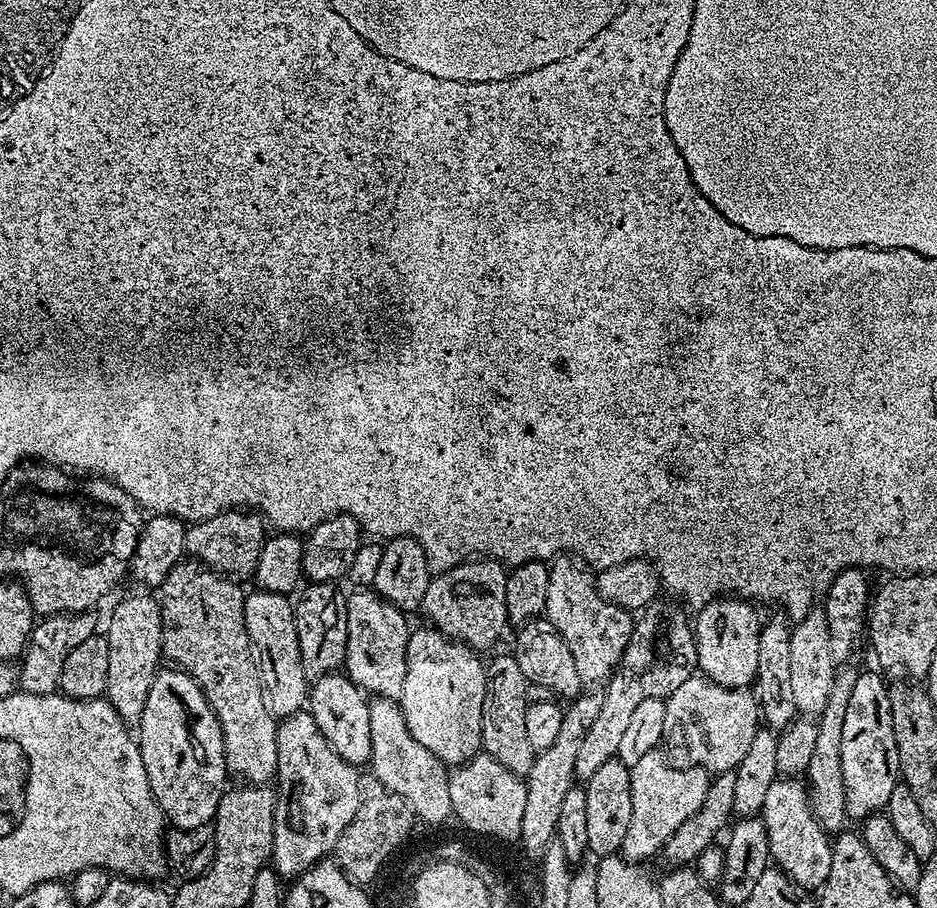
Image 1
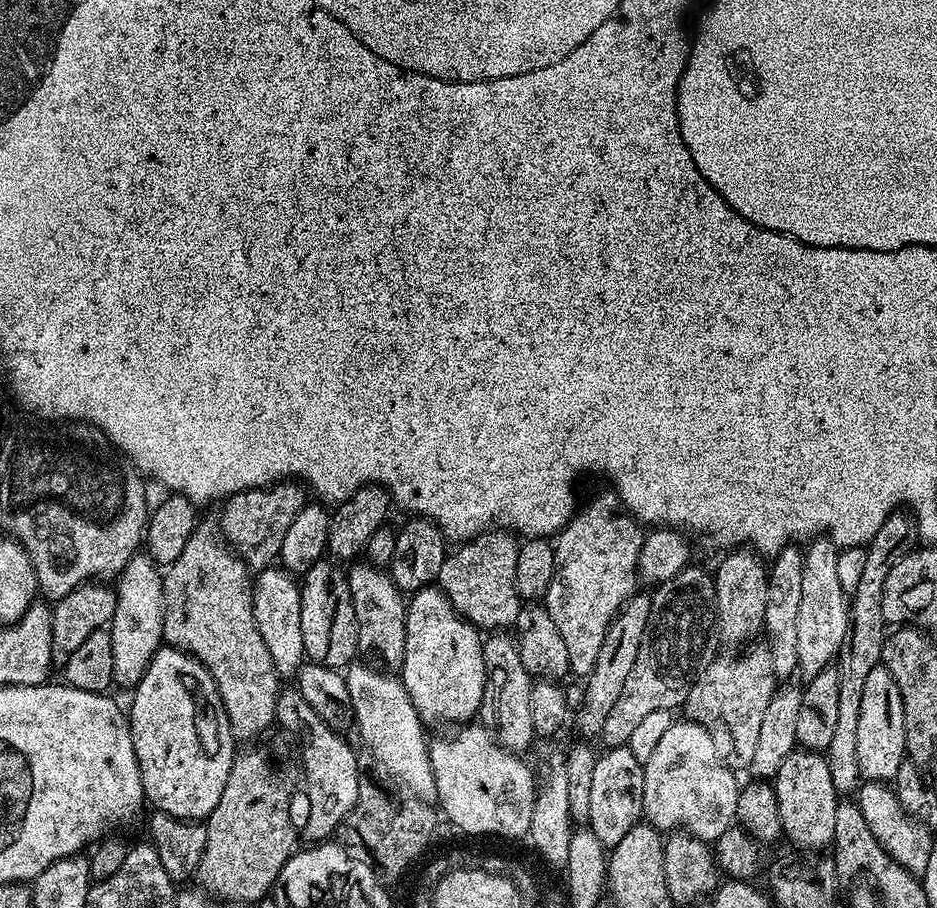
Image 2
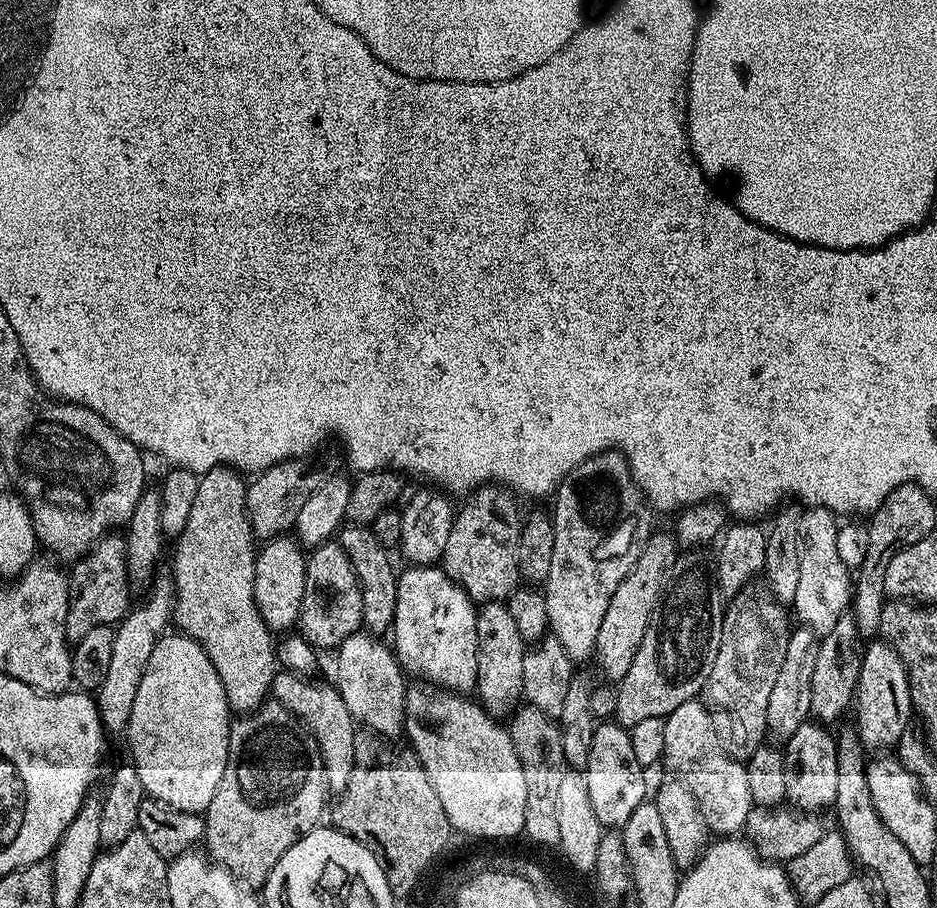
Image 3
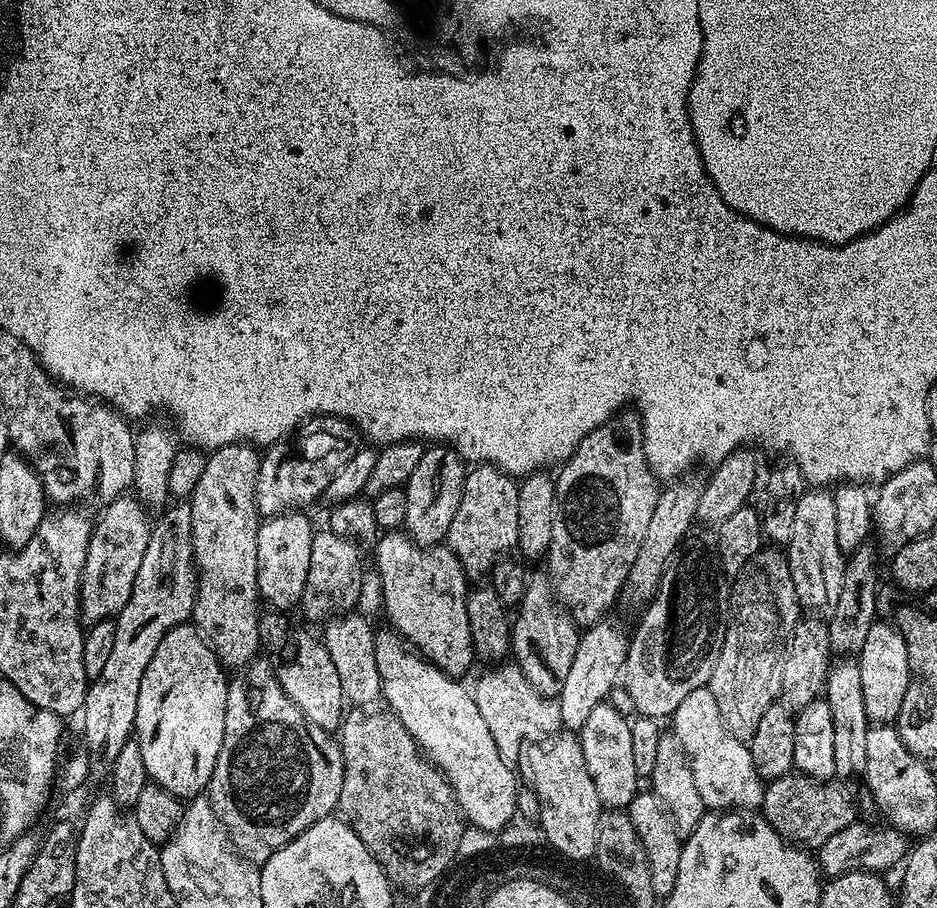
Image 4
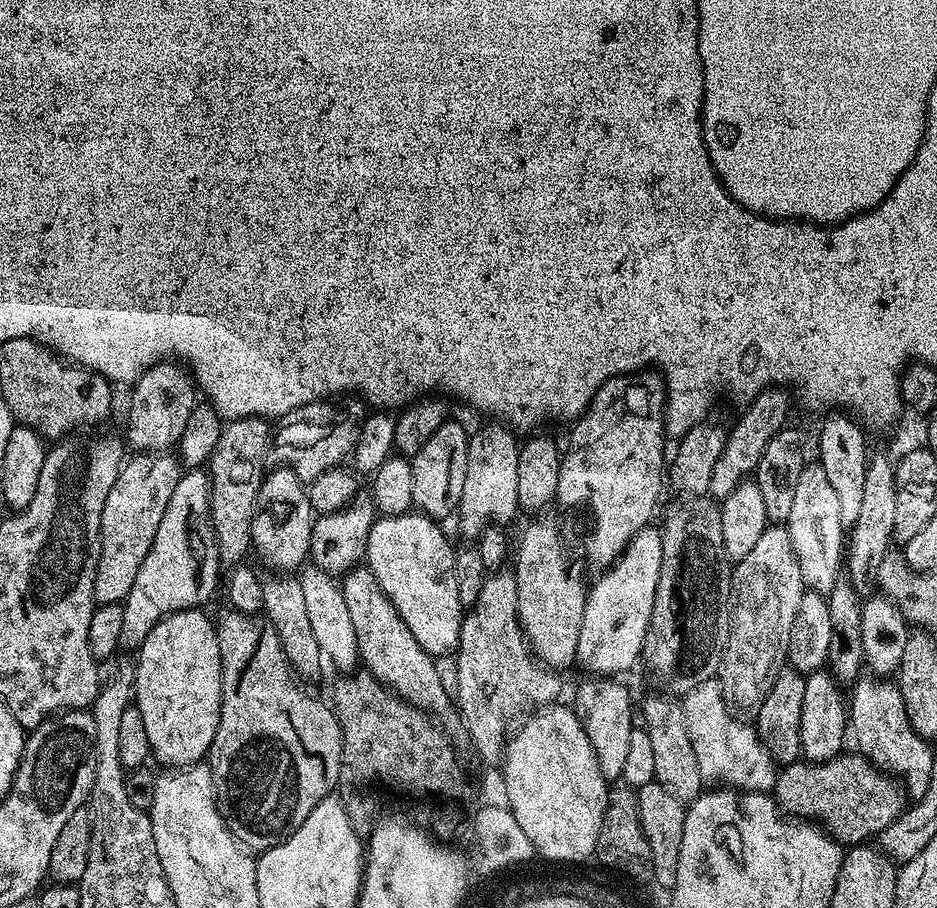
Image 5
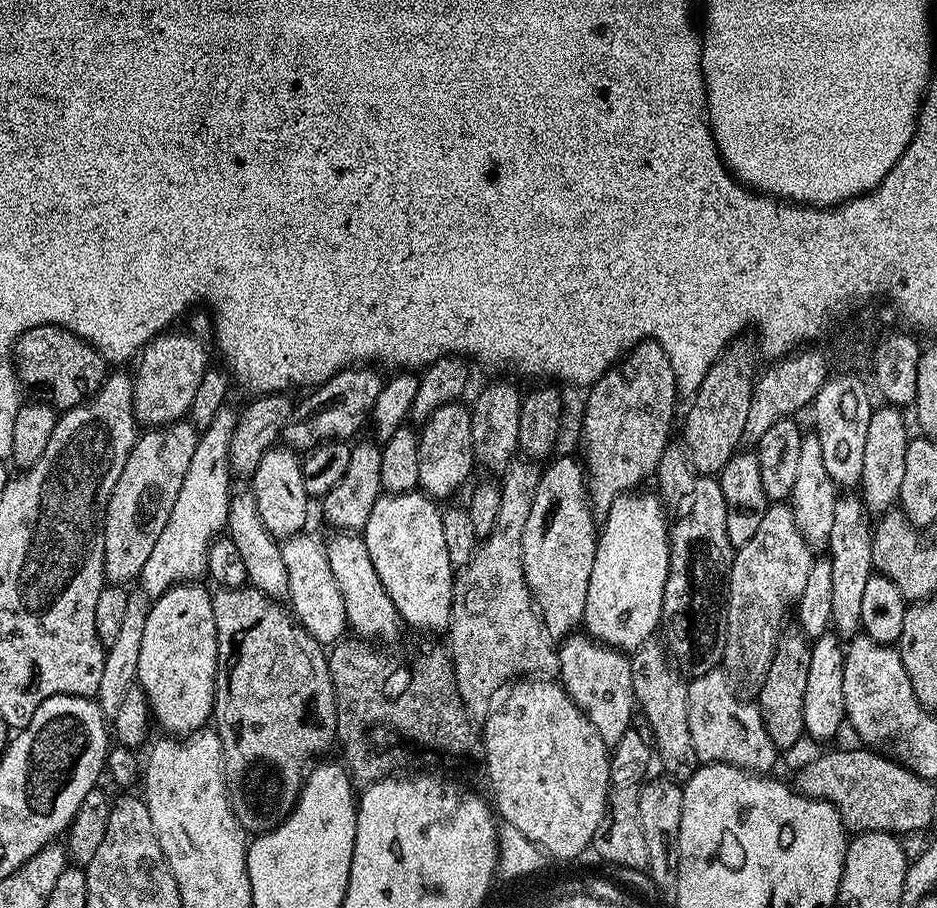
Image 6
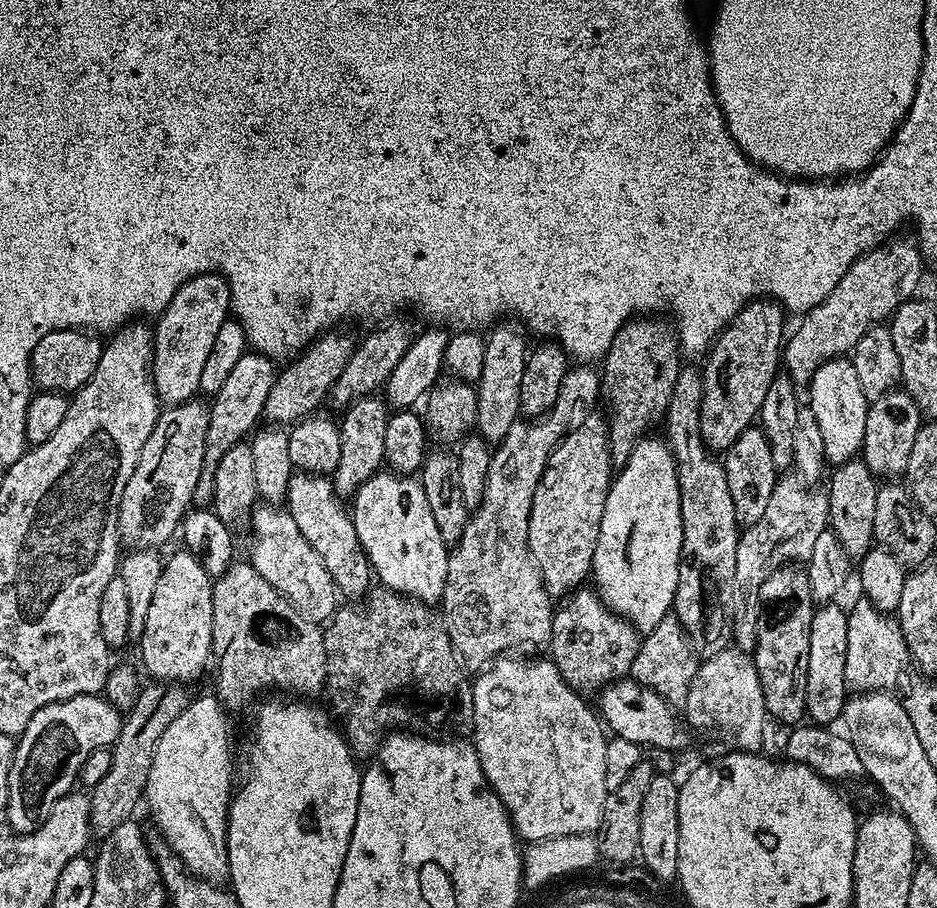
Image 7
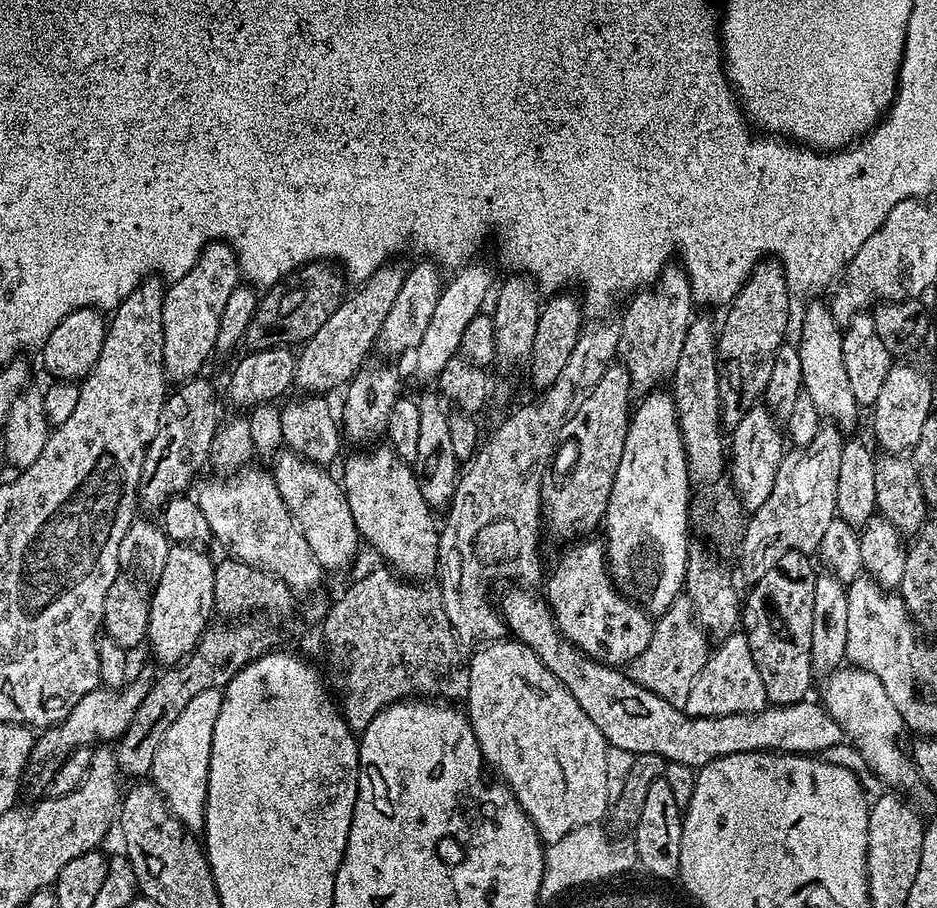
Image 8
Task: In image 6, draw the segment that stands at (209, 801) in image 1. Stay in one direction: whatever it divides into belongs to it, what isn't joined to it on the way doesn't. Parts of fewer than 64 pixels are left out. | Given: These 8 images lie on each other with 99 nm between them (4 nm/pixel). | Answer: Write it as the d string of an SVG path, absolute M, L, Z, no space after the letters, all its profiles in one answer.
M189 582L186 584L176 584L170 590L166 590L162 595L155 597L148 609L146 618L146 630L142 634L142 650L138 654L138 670L136 671L136 684L146 694L150 716L153 721L156 720L165 728L165 733L171 734L176 738L183 738L192 735L193 732L201 731L204 724L213 719L214 709L216 707L216 667L218 666L218 638L216 637L216 627L214 626L214 606L212 605L213 593L207 592L203 588L203 583Z

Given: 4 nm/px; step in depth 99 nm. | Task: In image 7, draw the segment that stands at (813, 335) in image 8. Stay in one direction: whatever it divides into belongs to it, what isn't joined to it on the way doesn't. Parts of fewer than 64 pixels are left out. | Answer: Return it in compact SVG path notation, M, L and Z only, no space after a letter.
M851 359L826 361L814 374L807 396L807 403L814 410L814 418L818 418L822 443L826 446L825 461L835 466L857 459L861 455L870 401L858 383L858 370L854 370Z

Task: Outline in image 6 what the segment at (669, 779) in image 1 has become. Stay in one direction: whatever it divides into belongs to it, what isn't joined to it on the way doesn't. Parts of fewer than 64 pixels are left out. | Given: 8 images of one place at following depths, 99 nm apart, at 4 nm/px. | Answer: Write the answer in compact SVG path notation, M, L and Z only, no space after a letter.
M723 670L691 677L688 686L690 738L694 742L697 761L706 764L729 764L748 772L768 774L778 764L778 749L770 742L762 714L755 703L741 698Z

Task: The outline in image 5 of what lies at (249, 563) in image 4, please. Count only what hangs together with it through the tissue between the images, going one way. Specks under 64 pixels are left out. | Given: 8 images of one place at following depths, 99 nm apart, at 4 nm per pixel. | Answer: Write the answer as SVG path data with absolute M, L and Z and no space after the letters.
M243 416L237 420L227 421L221 427L218 446L214 446L214 454L207 467L208 479L212 482L212 529L216 532L216 545L220 547L220 558L225 565L236 566L247 552L252 543L252 516L256 513L260 499L260 483L266 475L264 459L270 456L269 421L262 416Z

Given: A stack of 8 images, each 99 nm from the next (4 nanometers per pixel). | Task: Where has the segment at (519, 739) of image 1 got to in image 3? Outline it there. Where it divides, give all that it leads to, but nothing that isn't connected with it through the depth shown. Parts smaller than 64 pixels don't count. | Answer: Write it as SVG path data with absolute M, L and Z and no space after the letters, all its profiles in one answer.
M481 603L476 614L476 625L478 626L478 678L474 689L475 695L489 716L511 717L517 711L524 695L522 662L526 642L522 634L518 634L518 625L514 623L514 618L510 618L507 603Z

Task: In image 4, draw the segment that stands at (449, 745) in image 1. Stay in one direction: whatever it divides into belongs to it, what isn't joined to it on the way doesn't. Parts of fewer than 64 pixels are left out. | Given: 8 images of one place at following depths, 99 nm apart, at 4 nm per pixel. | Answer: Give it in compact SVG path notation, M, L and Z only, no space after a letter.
M399 531L381 535L375 541L376 572L380 575L380 588L384 591L384 608L392 619L391 627L404 637L405 641L424 659L448 673L453 678L463 677L463 672L474 661L470 622L466 618L466 598L470 591L469 577L464 575L464 567L458 562L451 548L437 546L423 548L413 542L412 537Z

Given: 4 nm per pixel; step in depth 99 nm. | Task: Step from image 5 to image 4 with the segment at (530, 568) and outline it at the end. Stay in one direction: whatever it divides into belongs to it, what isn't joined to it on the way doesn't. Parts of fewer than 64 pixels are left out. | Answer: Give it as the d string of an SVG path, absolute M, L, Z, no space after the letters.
M543 571L527 577L528 585L524 591L524 598L518 606L517 614L512 624L511 655L514 663L526 674L526 682L534 686L544 696L559 697L562 686L571 664L574 663L574 654L578 650L582 632L575 620L563 604L556 599L552 591L552 582Z

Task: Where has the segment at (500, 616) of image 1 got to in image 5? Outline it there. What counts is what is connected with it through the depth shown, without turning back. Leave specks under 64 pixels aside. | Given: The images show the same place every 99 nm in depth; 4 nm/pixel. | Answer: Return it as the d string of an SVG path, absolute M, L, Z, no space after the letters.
M488 422L468 438L468 457L466 458L466 478L462 485L462 498L458 509L460 532L465 541L475 541L489 526L507 525L507 520L518 516L518 436L503 422Z

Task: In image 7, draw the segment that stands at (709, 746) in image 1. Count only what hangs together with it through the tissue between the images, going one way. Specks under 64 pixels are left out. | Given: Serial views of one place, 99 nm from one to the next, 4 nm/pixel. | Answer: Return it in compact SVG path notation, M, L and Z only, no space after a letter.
M784 474L777 479L774 486L774 494L770 494L770 503L766 506L766 511L763 512L762 518L758 518L758 522L747 525L739 533L736 541L736 573L734 574L734 594L732 595L732 638L731 643L735 645L741 652L752 654L756 651L756 635L760 629L760 621L762 619L762 609L760 602L760 587L762 582L766 582L766 578L770 578L770 574L777 568L782 568L791 565L793 562L806 562L810 558L810 549L814 547L815 540L818 539L818 534L822 534L822 530L828 527L828 497L823 491L811 492L811 487L806 486L805 481L797 478L792 474Z

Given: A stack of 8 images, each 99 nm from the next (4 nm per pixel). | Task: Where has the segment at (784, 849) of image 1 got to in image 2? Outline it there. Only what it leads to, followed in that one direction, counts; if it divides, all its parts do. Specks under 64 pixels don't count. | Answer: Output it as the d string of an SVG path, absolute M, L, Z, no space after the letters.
M816 750L791 752L786 762L778 766L774 787L783 839L788 839L796 848L805 848L806 851L812 852L808 854L816 854L827 849L834 838L834 810L838 803L834 780L830 778L827 755Z

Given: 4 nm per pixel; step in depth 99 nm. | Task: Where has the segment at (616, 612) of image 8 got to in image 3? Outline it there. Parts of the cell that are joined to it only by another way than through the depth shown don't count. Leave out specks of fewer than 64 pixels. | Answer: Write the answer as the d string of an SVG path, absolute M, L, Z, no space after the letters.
M615 722L603 724L597 723L594 730L594 742L590 742L590 758L588 764L582 770L586 790L590 790L590 806L594 809L594 814L598 817L601 829L620 830L626 822L630 822L630 814L638 810L649 799L648 780L644 777L645 765L638 762L638 757L634 754L634 742L632 734L624 725Z

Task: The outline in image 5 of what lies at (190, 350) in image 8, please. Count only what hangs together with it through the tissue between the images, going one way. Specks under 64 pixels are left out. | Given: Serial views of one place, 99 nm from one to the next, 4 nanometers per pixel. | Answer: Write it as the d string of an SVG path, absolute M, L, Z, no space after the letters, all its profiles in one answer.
M179 362L156 364L146 369L131 388L127 447L136 454L164 454L175 449L182 438L182 430L186 430L186 421L198 403L198 389L189 369Z

